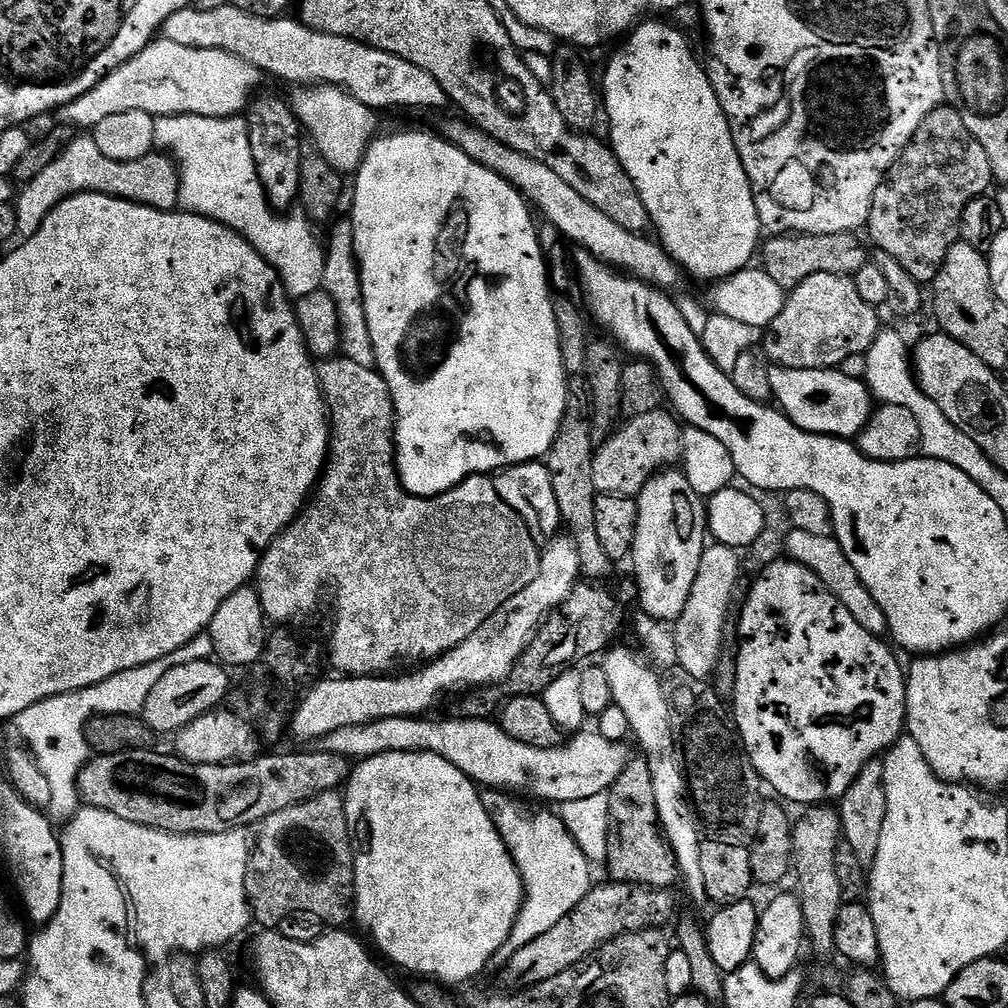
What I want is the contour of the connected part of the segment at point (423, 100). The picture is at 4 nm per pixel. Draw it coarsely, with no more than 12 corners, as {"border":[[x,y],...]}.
{"border":[[170,14],[163,39],[222,50],[366,106],[444,108],[426,70],[299,19]]}

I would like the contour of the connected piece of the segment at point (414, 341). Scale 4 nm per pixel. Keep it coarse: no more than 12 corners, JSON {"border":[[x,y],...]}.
{"border":[[377,135],[350,213],[412,496],[547,457],[531,211]]}

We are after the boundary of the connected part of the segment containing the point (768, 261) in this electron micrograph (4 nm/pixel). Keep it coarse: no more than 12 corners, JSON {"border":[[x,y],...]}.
{"border":[[780,234],[762,248],[785,290],[814,274],[855,277],[859,235]]}

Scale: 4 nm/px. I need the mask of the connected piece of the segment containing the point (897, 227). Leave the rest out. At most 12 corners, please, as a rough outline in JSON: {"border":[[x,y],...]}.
{"border":[[935,108],[874,194],[866,232],[922,286],[993,187]]}

